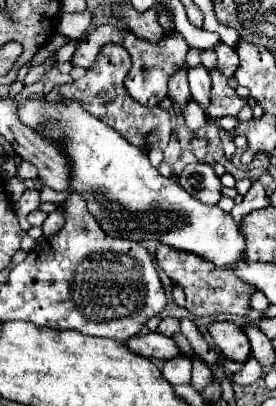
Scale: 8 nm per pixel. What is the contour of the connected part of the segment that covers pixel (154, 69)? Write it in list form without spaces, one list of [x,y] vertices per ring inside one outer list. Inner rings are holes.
[[[111,24],[99,26],[85,40],[79,42],[77,52],[71,58],[71,64],[89,64],[89,54],[95,54],[95,50],[99,50],[101,46],[105,46],[109,42],[123,42],[125,50],[133,58],[133,66],[129,70],[129,74],[125,76],[125,90],[133,100],[137,100],[143,106],[157,106],[163,98],[167,98],[169,76],[178,72],[179,66],[185,62],[189,50],[189,45],[179,33],[174,32],[165,36],[159,44],[151,44],[119,26],[111,26]]]

